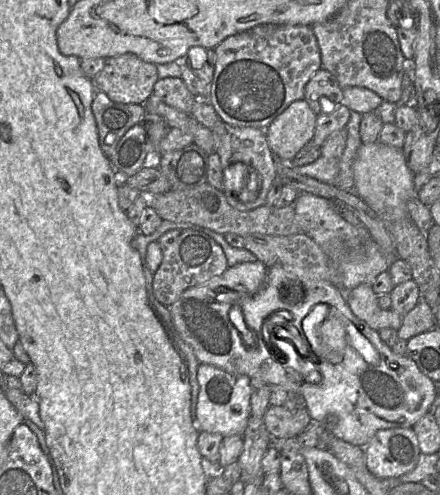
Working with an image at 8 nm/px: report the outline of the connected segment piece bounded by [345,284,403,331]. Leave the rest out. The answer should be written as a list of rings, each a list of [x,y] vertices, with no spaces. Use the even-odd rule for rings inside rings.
[[[360,284],[351,291],[346,291],[345,296],[352,313],[370,328],[376,331],[384,328],[398,331],[401,327],[403,316],[392,309],[381,309],[377,302],[378,295],[371,285]]]

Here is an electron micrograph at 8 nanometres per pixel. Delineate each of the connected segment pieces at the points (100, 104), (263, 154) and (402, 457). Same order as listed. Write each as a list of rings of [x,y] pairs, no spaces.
[[[96,91],[92,112],[98,129],[98,139],[103,153],[114,153],[119,140],[134,125],[143,122],[144,105],[121,104],[111,101],[102,91]]]
[[[252,127],[229,128],[232,155],[230,161],[241,161],[253,168],[261,177],[257,199],[243,203],[229,191],[222,191],[230,205],[240,211],[250,211],[265,205],[268,192],[277,176],[275,155],[271,151],[264,130]]]
[[[412,428],[379,430],[363,448],[367,468],[378,478],[398,477],[412,471],[421,455]]]

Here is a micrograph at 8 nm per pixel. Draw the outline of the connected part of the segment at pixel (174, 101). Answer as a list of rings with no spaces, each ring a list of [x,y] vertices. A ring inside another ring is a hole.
[[[175,77],[158,79],[154,85],[153,94],[168,106],[187,114],[191,114],[196,101],[196,97],[188,90],[183,80]]]

